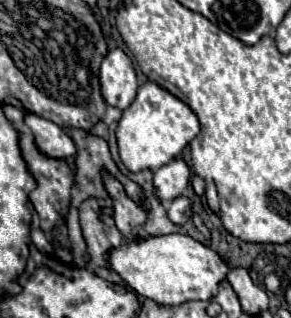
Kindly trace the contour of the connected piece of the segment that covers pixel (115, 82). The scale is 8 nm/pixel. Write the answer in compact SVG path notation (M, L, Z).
M111 50L105 56L99 72L99 84L101 96L109 106L115 106L119 110L127 110L131 106L139 86L135 68L123 50Z

